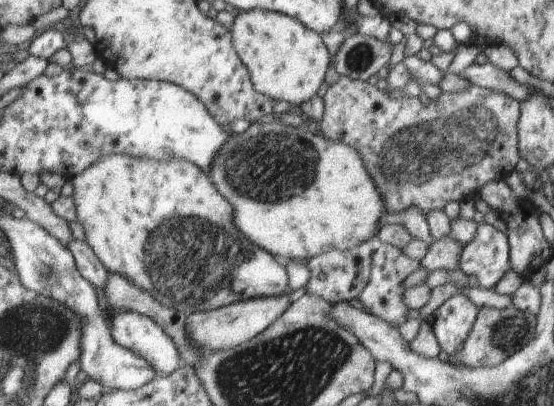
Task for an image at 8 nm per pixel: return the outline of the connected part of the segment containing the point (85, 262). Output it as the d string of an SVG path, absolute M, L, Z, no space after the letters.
M74 238L72 242L66 244L66 248L72 252L76 266L80 270L80 274L86 278L94 287L104 290L108 284L109 271L98 258L96 252L86 241Z

